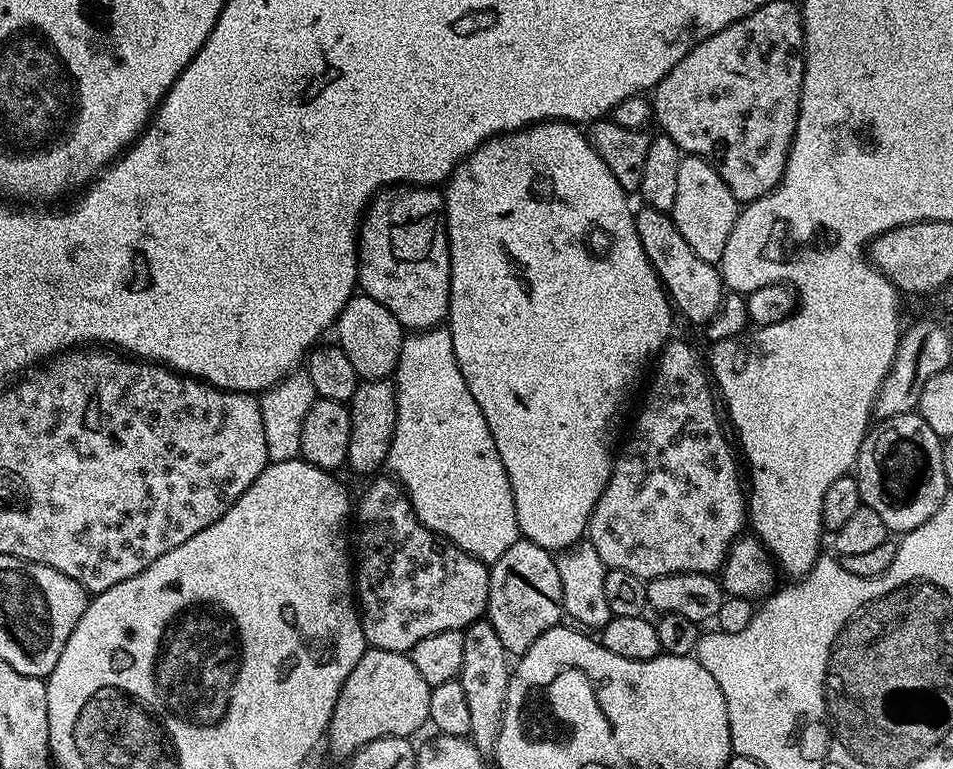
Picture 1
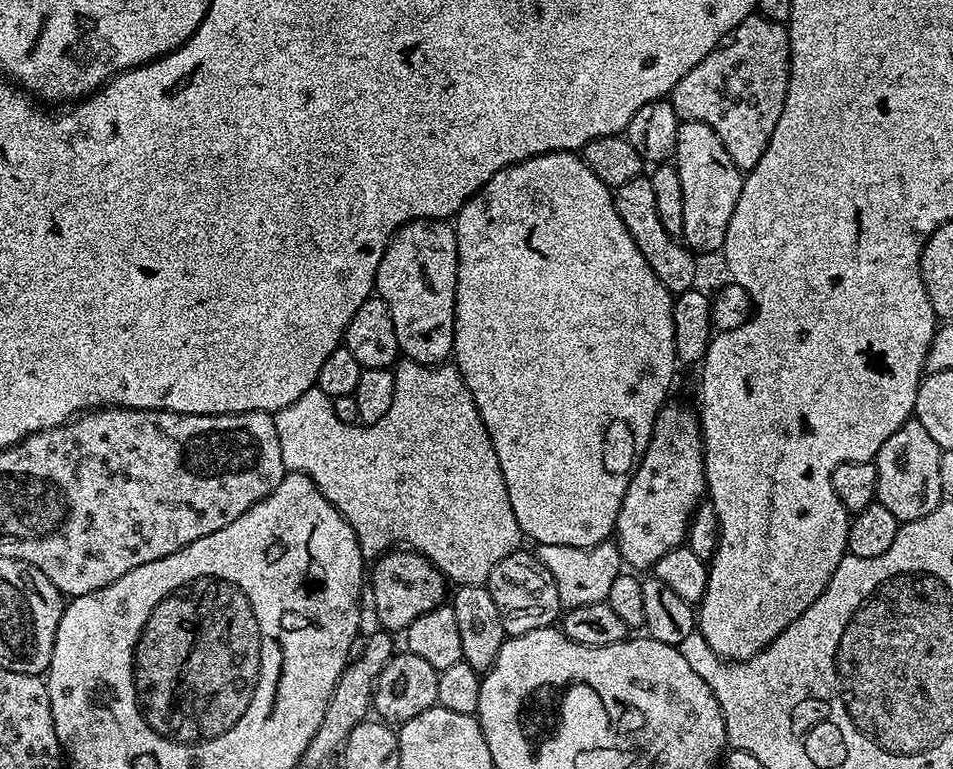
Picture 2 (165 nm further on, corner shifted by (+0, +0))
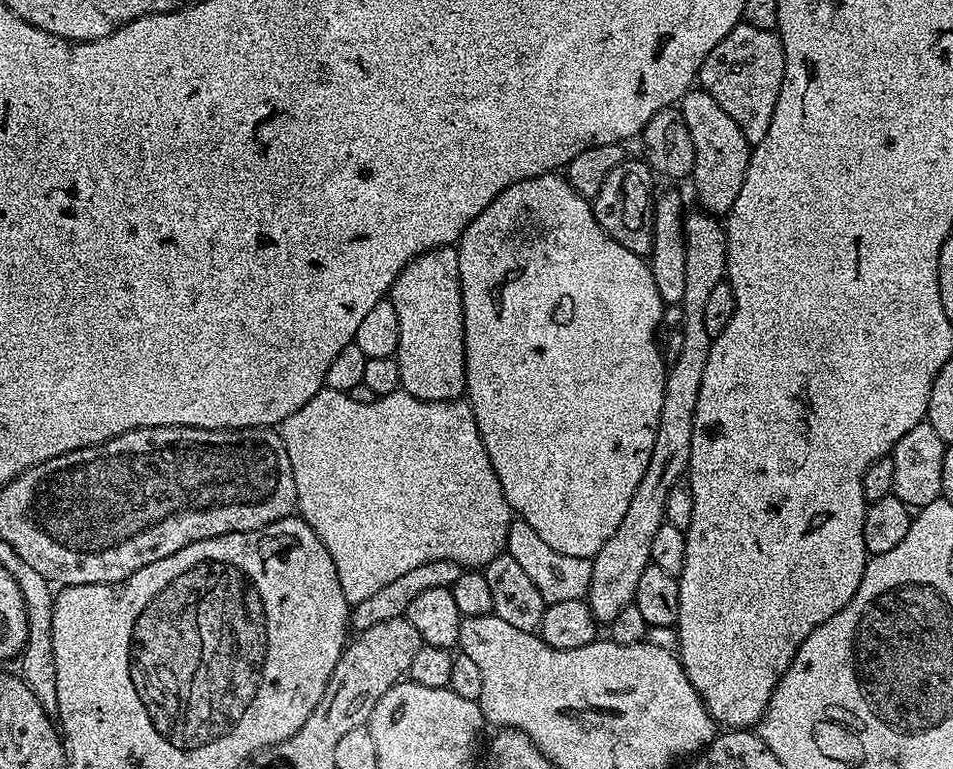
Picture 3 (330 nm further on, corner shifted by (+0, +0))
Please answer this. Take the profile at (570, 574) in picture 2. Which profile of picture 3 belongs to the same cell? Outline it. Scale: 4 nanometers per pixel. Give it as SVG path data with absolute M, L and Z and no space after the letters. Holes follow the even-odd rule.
M325 386L318 394L314 394L314 398L310 398L310 402L306 402L306 406L302 406L302 410L290 414L290 418L283 420L278 426L278 431L282 438L282 446L286 446L286 458L290 458L290 470L294 470L298 515L310 526L310 530L314 530L314 534L318 534L330 558L334 558L334 570L338 570L338 582L342 582L342 594L346 594L348 605L355 606L358 602L371 598L377 590L383 590L389 582L395 582L397 578L402 578L402 574L415 570L417 566L426 566L426 562L452 560L460 565L461 569L480 570L485 564L502 555L505 549L506 555L514 558L518 566L522 566L522 571L529 576L530 582L538 586L538 594L542 594L545 605L584 600L587 597L592 577L591 559L570 558L570 554L558 554L558 550L546 546L546 542L538 538L538 533L525 520L514 519L512 507L506 502L506 494L502 490L502 482L498 482L498 474L482 446L482 438L478 434L478 422L474 422L472 407L467 399L430 402L414 398L414 394L401 390L394 394L378 396L371 403L357 403L348 397L347 392L330 390Z

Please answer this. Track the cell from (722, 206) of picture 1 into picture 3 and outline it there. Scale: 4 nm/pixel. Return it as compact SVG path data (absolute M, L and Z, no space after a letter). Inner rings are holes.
M696 86L678 101L682 118L686 118L686 127L690 130L690 139L694 141L694 170L690 177L690 185L696 191L696 200L701 209L710 216L727 217L734 206L734 198L742 190L742 182L746 178L750 145L742 130L738 130L738 122L710 98L703 88Z

